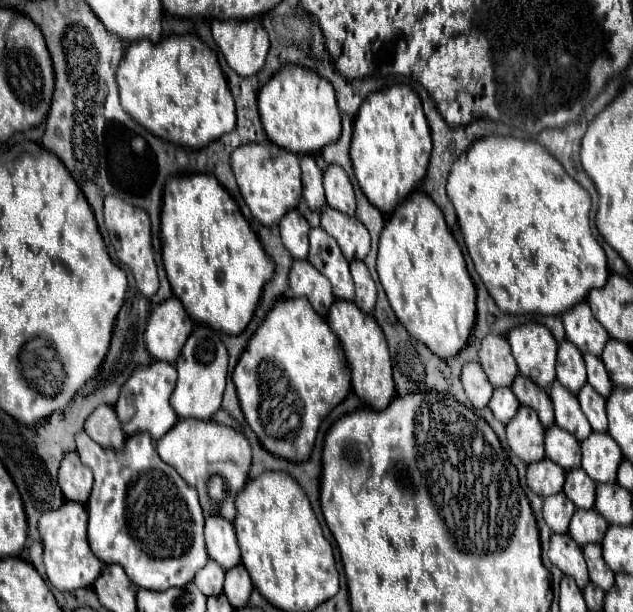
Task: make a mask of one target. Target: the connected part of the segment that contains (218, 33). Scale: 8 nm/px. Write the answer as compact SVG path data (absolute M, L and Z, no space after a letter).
M261 19L249 21L219 21L211 23L213 39L219 45L227 65L247 77L261 71L269 51L269 35Z

